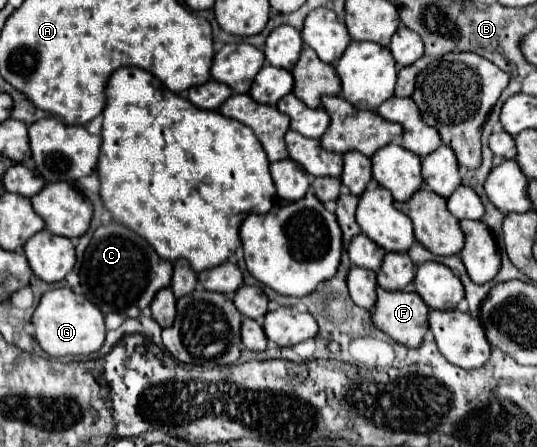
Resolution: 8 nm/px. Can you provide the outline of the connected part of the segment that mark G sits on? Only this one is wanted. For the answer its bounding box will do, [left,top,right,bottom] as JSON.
[32,287,106,357]

